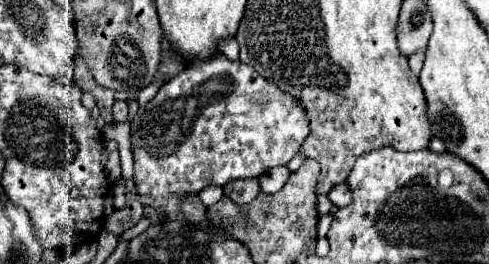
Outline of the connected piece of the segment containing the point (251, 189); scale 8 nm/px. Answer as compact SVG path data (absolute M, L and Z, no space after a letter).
M239 179L239 181L231 181L229 185L225 185L223 191L235 203L245 205L245 203L251 203L259 195L261 187L259 187L259 179Z

